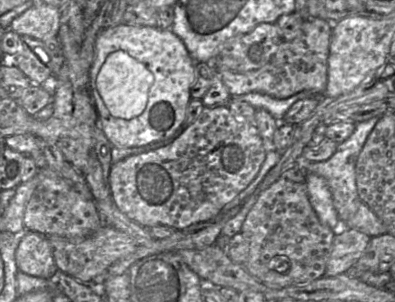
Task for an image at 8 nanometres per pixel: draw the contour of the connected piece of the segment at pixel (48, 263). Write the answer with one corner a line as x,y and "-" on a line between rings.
26,229
16,249
16,264
20,272
44,279
58,271
46,236

